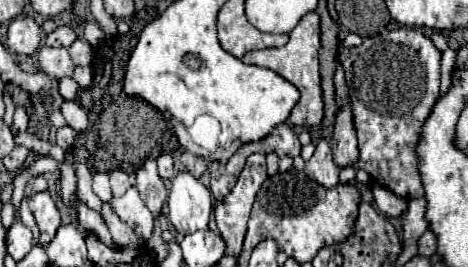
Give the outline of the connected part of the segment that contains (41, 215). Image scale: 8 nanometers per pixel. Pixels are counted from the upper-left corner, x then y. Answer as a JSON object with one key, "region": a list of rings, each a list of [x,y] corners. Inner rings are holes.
{"region":[[[47,191],[35,193],[29,201],[29,207],[31,207],[37,227],[39,227],[39,243],[47,245],[55,237],[55,231],[61,225],[59,209],[55,207],[55,201],[51,199],[51,195]]]}

